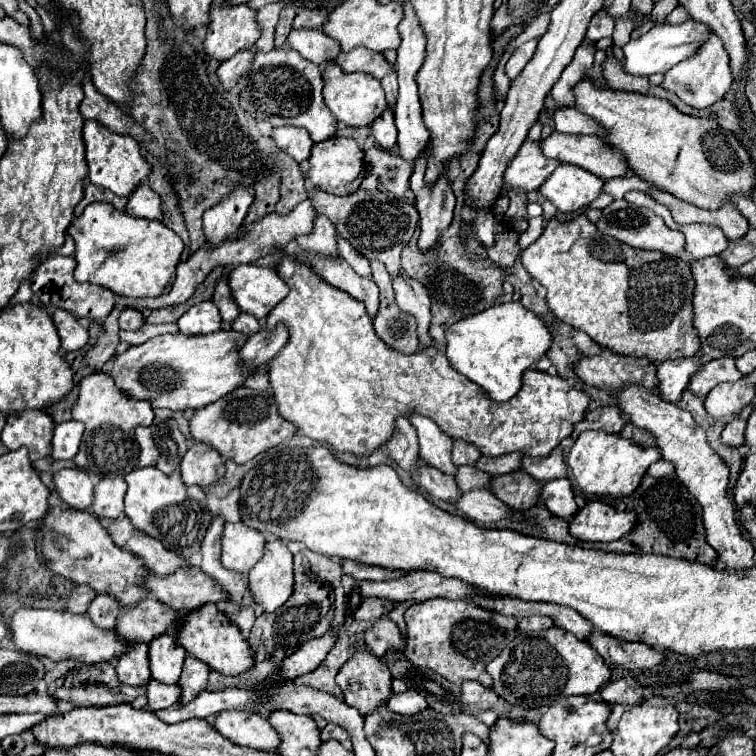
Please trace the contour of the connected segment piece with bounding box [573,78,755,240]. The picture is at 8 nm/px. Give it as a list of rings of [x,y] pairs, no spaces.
[[[585,78],[577,86],[573,86],[573,96],[575,96],[573,108],[577,112],[583,112],[589,118],[597,120],[603,126],[605,134],[599,136],[599,138],[605,144],[609,144],[611,148],[617,148],[623,154],[623,158],[627,160],[633,174],[637,174],[643,180],[657,186],[657,188],[651,188],[649,196],[653,200],[657,200],[659,204],[667,206],[671,210],[671,214],[673,214],[673,220],[677,220],[677,224],[693,224],[693,222],[711,224],[711,226],[721,228],[723,234],[729,240],[739,240],[741,236],[745,236],[745,232],[749,230],[747,218],[743,218],[733,204],[725,202],[725,198],[729,194],[745,194],[745,192],[749,192],[755,186],[755,168],[753,168],[753,164],[749,160],[749,154],[739,144],[739,140],[735,138],[733,132],[723,130],[713,118],[687,116],[687,114],[679,112],[675,106],[671,106],[669,102],[661,100],[661,98],[635,94],[635,92],[623,92],[623,90],[613,90],[609,86],[597,86],[591,78]]]

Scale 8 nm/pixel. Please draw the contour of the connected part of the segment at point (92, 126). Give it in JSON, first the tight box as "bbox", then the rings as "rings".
{"bbox":[83,120,149,196],"rings":[[[85,120],[83,140],[85,140],[85,160],[89,166],[87,176],[89,176],[91,184],[109,188],[117,196],[129,196],[131,190],[135,190],[139,186],[139,182],[147,178],[149,164],[141,156],[141,148],[139,148],[137,140],[119,136],[95,120]]]}

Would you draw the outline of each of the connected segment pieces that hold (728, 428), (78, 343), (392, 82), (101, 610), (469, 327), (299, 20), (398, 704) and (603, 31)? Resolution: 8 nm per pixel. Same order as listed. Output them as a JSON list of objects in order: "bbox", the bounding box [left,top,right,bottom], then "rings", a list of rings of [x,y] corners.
[{"bbox":[721,416,745,446],"rings":[[[735,416],[729,424],[725,424],[723,432],[721,432],[721,442],[727,446],[743,446],[743,432],[745,432],[745,418],[743,416]]]},{"bbox":[53,310,87,352],"rings":[[[55,310],[53,314],[53,322],[55,328],[59,332],[61,338],[61,348],[65,352],[73,352],[73,350],[81,350],[87,344],[87,328],[67,310]]]},{"bbox":[381,72,399,108],"rings":[[[393,72],[391,76],[385,76],[385,78],[381,80],[381,86],[383,86],[383,90],[385,90],[389,108],[393,108],[395,102],[397,102],[397,92],[399,92],[399,88],[397,88],[397,74]]]},{"bbox":[87,594,119,630],"rings":[[[107,594],[97,596],[87,608],[87,616],[101,630],[111,630],[115,626],[117,612],[119,612],[119,602]]]},{"bbox":[447,302,551,402],"rings":[[[517,302],[491,306],[483,312],[467,316],[447,328],[447,358],[457,372],[479,384],[491,400],[505,402],[521,388],[521,376],[531,362],[547,352],[551,334],[547,326]]]},{"bbox":[293,10,327,28],"rings":[[[301,10],[295,16],[293,28],[321,28],[325,18],[327,18],[327,12],[323,10]]]},{"bbox":[385,690,427,714],"rings":[[[407,690],[403,694],[391,694],[387,698],[385,706],[397,714],[417,714],[427,708],[427,700],[419,692]]]},{"bbox":[586,10,613,42],"rings":[[[599,10],[595,16],[591,19],[591,24],[589,24],[586,36],[589,40],[597,42],[599,38],[605,38],[605,36],[611,36],[613,32],[613,18],[605,12],[605,10]]]}]

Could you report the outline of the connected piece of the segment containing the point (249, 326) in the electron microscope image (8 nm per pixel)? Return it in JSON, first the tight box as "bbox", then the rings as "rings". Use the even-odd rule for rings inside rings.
{"bbox":[233,314,261,336],"rings":[[[239,314],[239,318],[233,324],[233,330],[239,332],[239,334],[245,334],[245,336],[251,336],[251,334],[255,334],[255,332],[261,330],[261,324],[251,314]]]}

